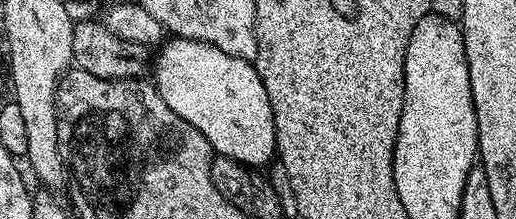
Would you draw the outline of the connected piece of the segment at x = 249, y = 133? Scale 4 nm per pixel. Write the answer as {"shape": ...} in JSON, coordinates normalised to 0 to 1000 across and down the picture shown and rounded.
{"shape":[[[333,169],[324,183],[308,219],[306,247],[298,269],[298,342],[302,324],[302,361],[298,356],[298,393],[302,420],[314,443],[314,461],[322,461],[322,479],[329,479],[329,498],[337,498],[337,516],[345,516],[345,534],[353,534],[360,553],[368,553],[368,571],[376,589],[384,589],[384,607],[391,607],[391,626],[399,626],[399,644],[407,644],[413,694],[421,712],[436,726],[452,726],[457,744],[467,749],[483,772],[498,772],[496,763],[512,763],[519,740],[529,740],[535,708],[535,594],[531,589],[531,516],[523,498],[523,443],[516,443],[516,388],[508,388],[508,352],[500,352],[494,301],[479,269],[461,269],[446,260],[438,242],[430,242],[426,224],[415,224],[405,196],[378,196],[372,178],[351,178]]]}

